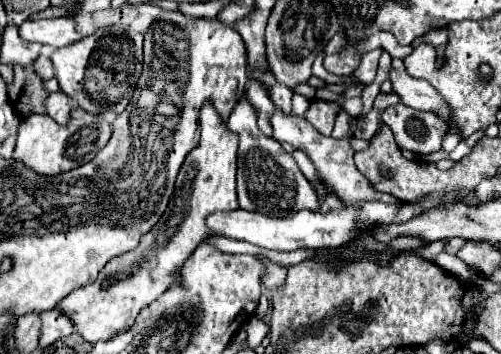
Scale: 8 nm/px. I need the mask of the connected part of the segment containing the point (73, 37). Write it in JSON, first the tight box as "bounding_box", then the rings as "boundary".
{"bounding_box":[17,19,81,47],"boundary":[[[41,19],[41,21],[25,21],[17,27],[19,35],[25,41],[37,41],[47,43],[53,47],[65,47],[81,39],[81,35],[75,31],[73,19]]]}

